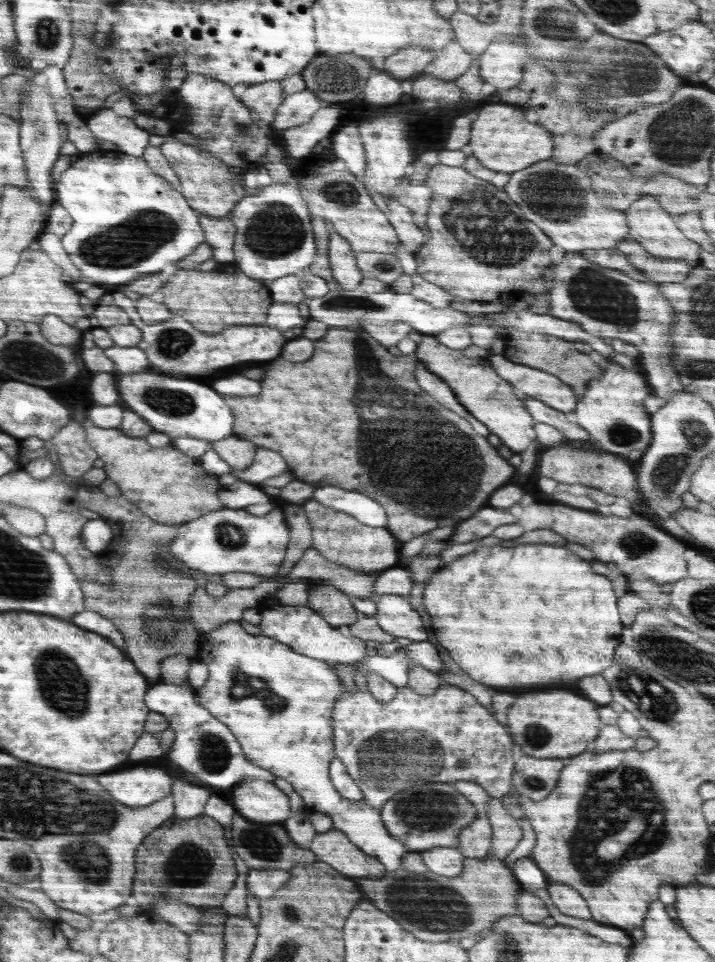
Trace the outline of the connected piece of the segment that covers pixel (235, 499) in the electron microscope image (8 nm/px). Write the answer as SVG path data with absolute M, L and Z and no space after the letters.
M237 481L232 485L223 486L218 498L223 506L231 509L244 509L250 504L266 504L273 502L272 497L259 486Z

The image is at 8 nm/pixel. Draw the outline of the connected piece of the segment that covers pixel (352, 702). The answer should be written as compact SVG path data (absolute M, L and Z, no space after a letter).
M408 685L401 686L397 688L397 693L392 697L392 700L389 700L387 703L377 701L369 689L364 691L357 687L354 692L349 692L348 689L344 688L341 697L337 698L333 706L333 741L335 757L344 763L346 772L354 779L354 782L357 782L358 788L363 792L365 803L376 811L380 811L383 804L390 801L390 798L393 798L397 792L420 785L422 782L453 783L459 779L466 779L470 782L477 782L488 794L498 799L504 797L513 786L511 776L515 765L514 757L512 757L512 754L514 754L512 751L514 750L514 742L508 728L496 721L494 714L486 706L480 704L472 693L466 692L457 686L438 686L434 694L431 695L418 694Z

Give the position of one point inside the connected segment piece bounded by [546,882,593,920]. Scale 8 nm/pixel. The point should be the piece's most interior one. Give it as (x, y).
(565, 898)

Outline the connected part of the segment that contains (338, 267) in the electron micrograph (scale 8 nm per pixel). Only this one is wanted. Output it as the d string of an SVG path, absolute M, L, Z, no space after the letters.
M328 223L328 227L328 260L333 277L342 290L354 290L362 280L355 252L350 248L349 242L332 228L332 224Z

